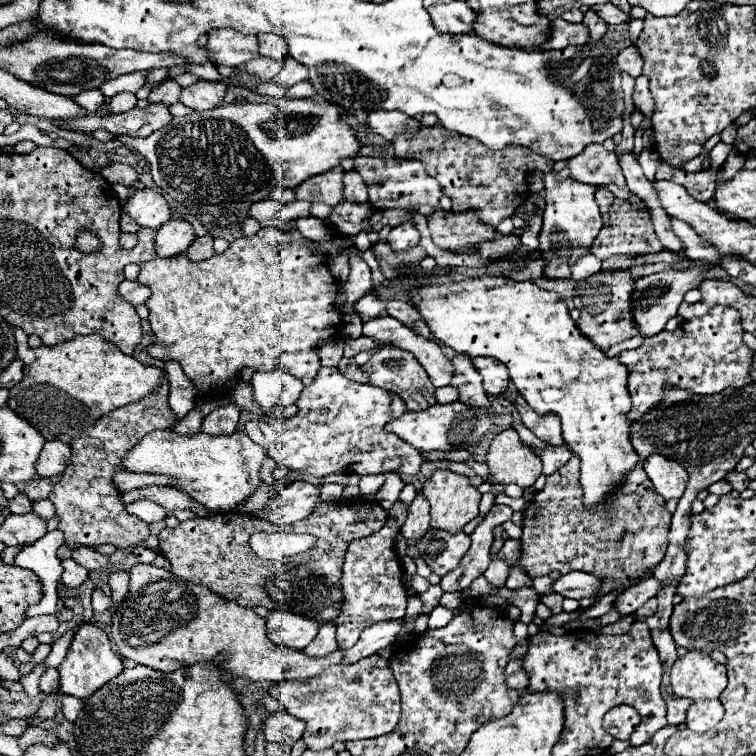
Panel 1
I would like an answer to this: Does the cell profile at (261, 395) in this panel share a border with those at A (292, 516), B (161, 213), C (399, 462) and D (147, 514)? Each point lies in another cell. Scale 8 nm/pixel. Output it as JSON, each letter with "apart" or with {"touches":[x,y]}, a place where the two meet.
{"A":"apart","B":"apart","C":{"touches":[299,395]},"D":"apart"}

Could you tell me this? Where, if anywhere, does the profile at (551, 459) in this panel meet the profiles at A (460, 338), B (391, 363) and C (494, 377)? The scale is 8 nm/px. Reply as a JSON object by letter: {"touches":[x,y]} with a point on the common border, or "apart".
{"A":{"touches":[569,449]},"B":"apart","C":"apart"}

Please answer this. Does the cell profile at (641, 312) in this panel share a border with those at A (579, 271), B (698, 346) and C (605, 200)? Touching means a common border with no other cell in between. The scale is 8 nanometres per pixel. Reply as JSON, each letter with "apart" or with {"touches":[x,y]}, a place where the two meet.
{"A":"apart","B":{"touches":[655,334]},"C":"apart"}

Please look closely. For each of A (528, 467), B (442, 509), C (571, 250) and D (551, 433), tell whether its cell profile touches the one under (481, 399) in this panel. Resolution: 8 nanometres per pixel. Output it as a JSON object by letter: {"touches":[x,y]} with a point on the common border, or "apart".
{"A":"apart","B":"apart","C":"apart","D":"apart"}

